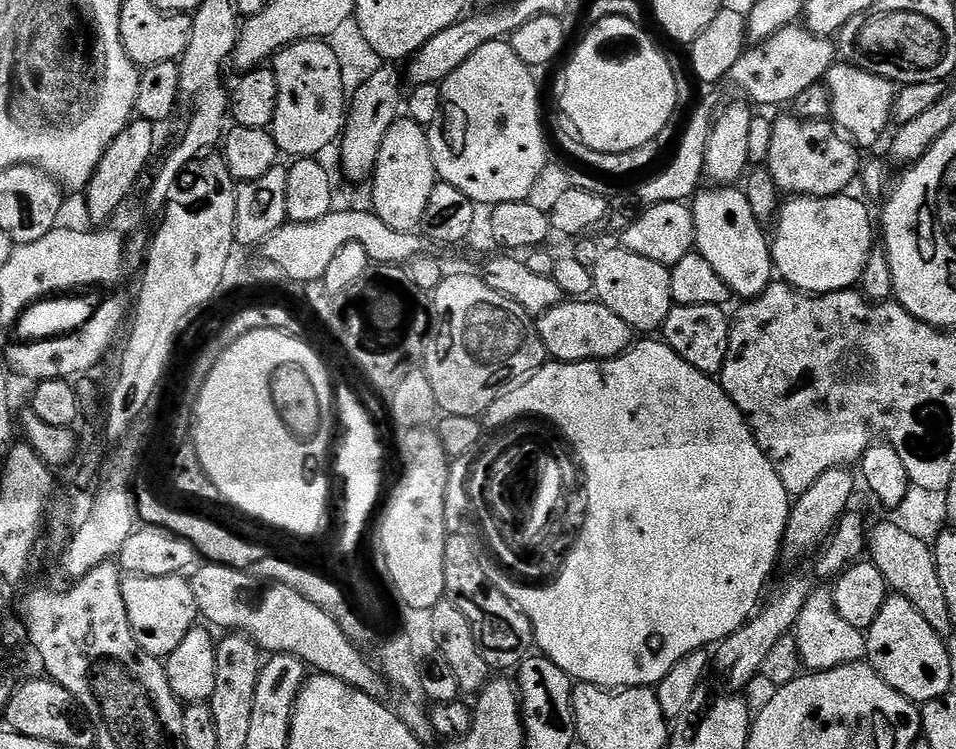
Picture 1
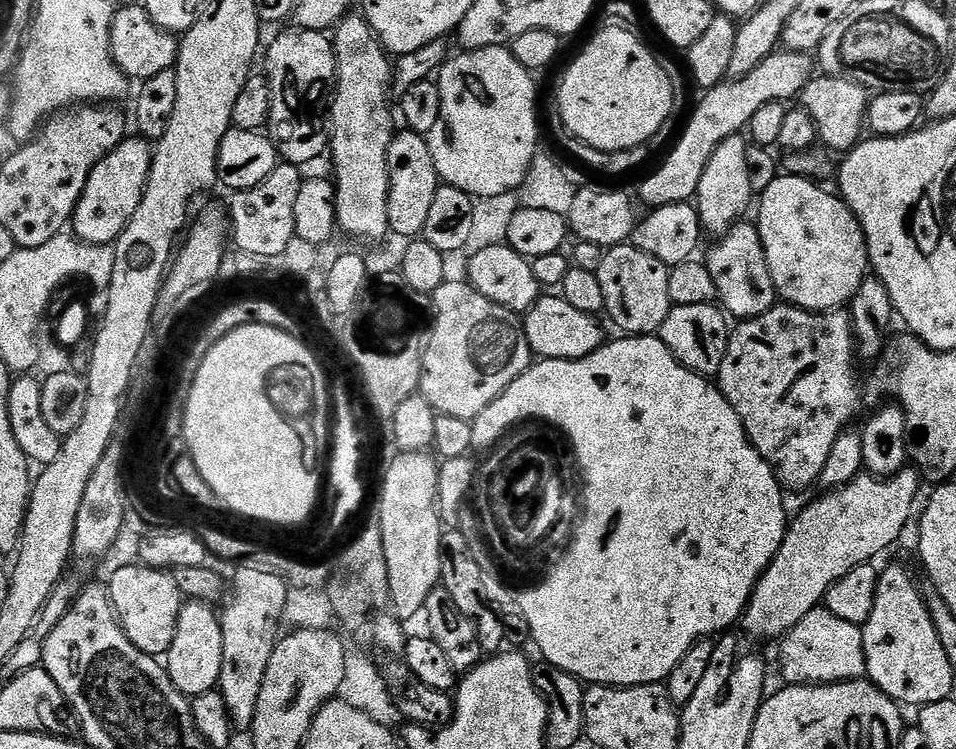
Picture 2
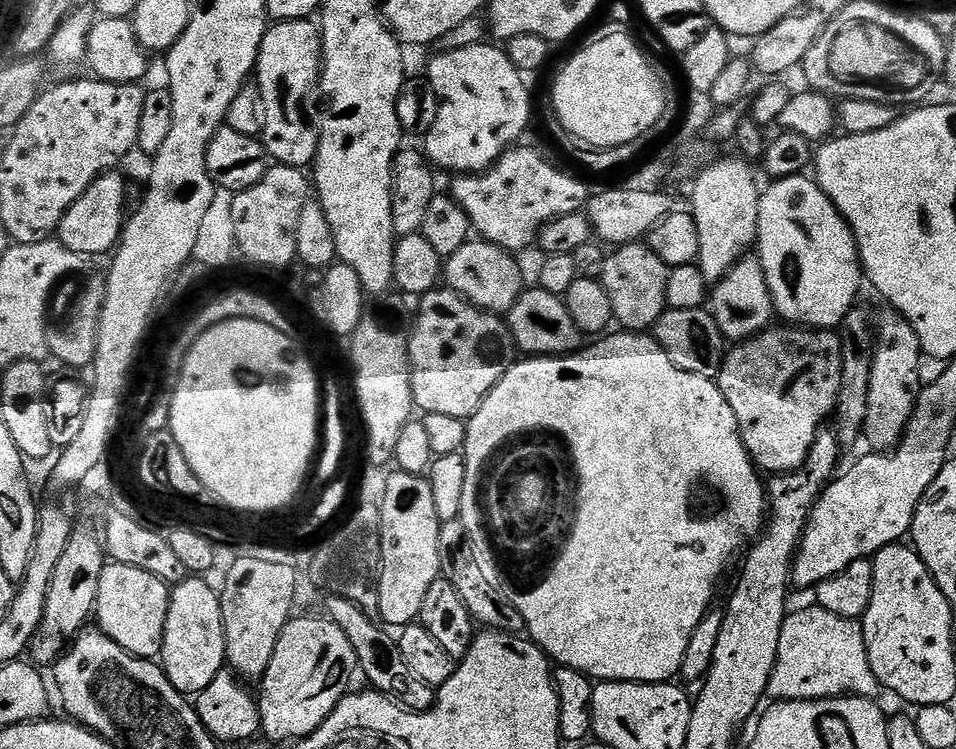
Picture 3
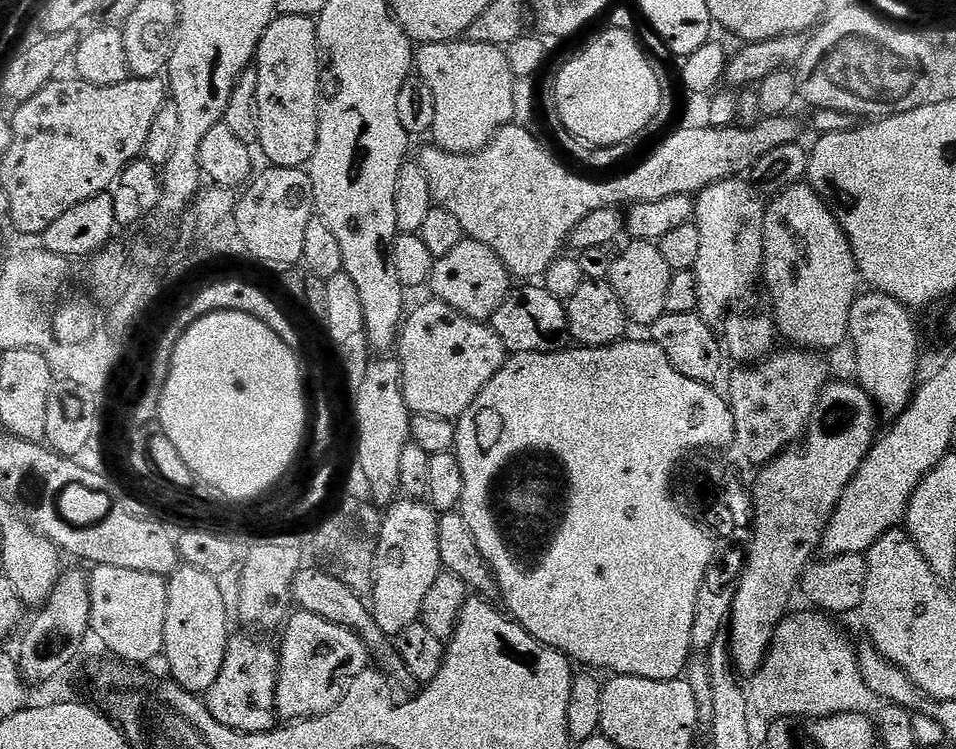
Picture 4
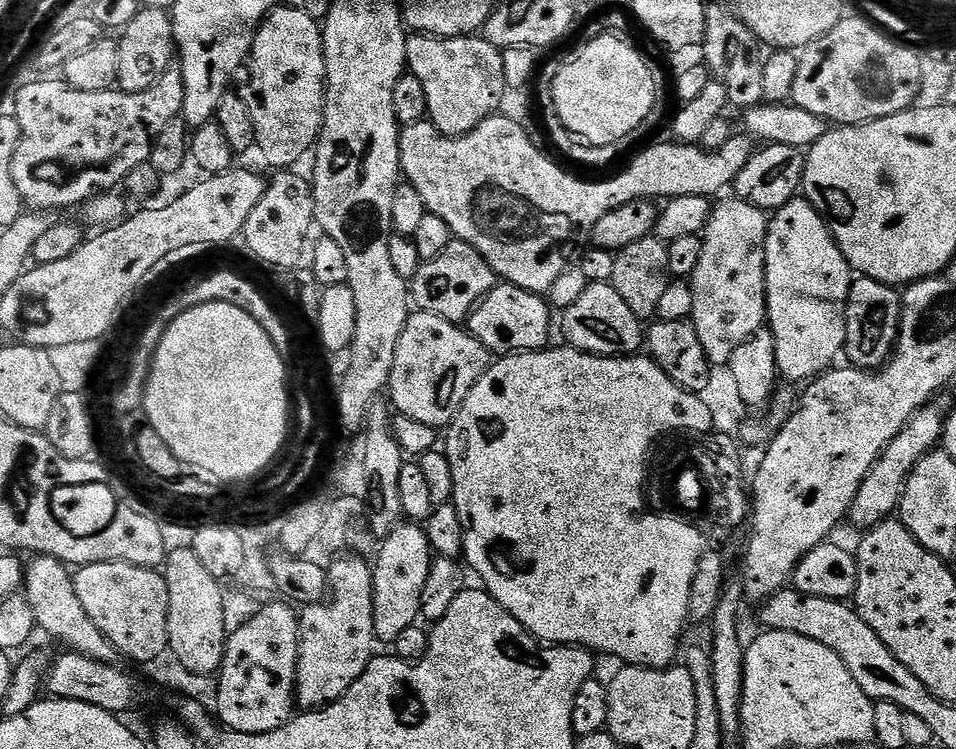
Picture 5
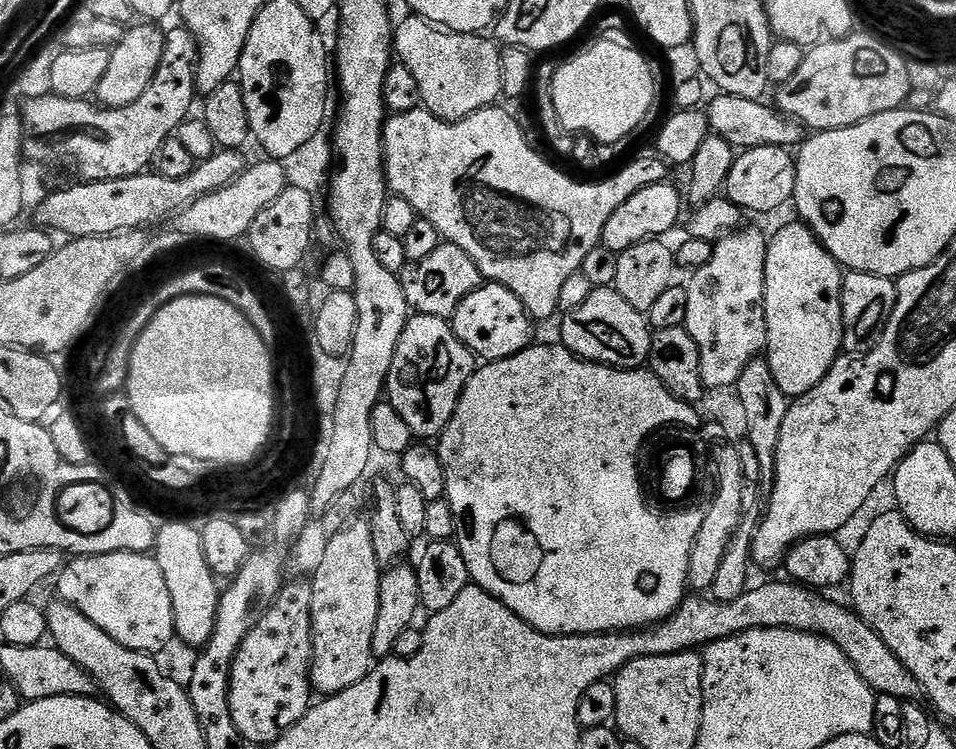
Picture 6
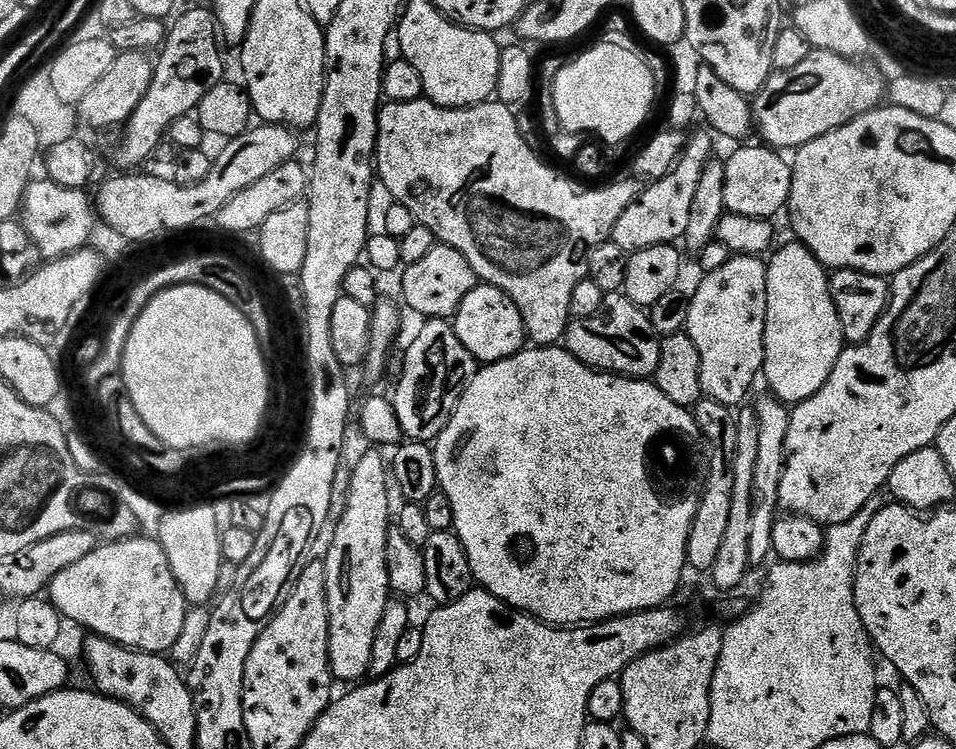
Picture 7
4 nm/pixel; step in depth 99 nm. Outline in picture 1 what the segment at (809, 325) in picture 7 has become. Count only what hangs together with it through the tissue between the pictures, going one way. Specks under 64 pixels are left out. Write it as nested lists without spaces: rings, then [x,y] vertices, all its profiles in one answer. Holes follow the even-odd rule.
[[[841,194],[838,196],[793,196],[785,199],[778,209],[778,215],[775,217],[774,225],[776,224],[776,236],[771,237],[772,245],[772,262],[775,271],[778,273],[779,279],[783,283],[788,284],[791,288],[797,288],[799,292],[810,292],[817,296],[826,294],[827,292],[847,292],[855,289],[862,278],[862,270],[866,270],[866,262],[870,258],[874,247],[872,241],[872,228],[874,232],[874,216],[868,213],[868,208],[860,200],[855,200],[852,194]]]

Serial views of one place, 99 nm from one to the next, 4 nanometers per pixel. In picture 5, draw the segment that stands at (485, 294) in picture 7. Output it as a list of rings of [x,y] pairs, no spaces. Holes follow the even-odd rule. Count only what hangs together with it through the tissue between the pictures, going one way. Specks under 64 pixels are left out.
[[[497,283],[486,298],[482,298],[466,321],[466,331],[482,346],[486,346],[489,354],[497,357],[510,356],[513,352],[539,352],[549,347],[552,336],[553,309],[541,293],[522,290],[513,284]]]

